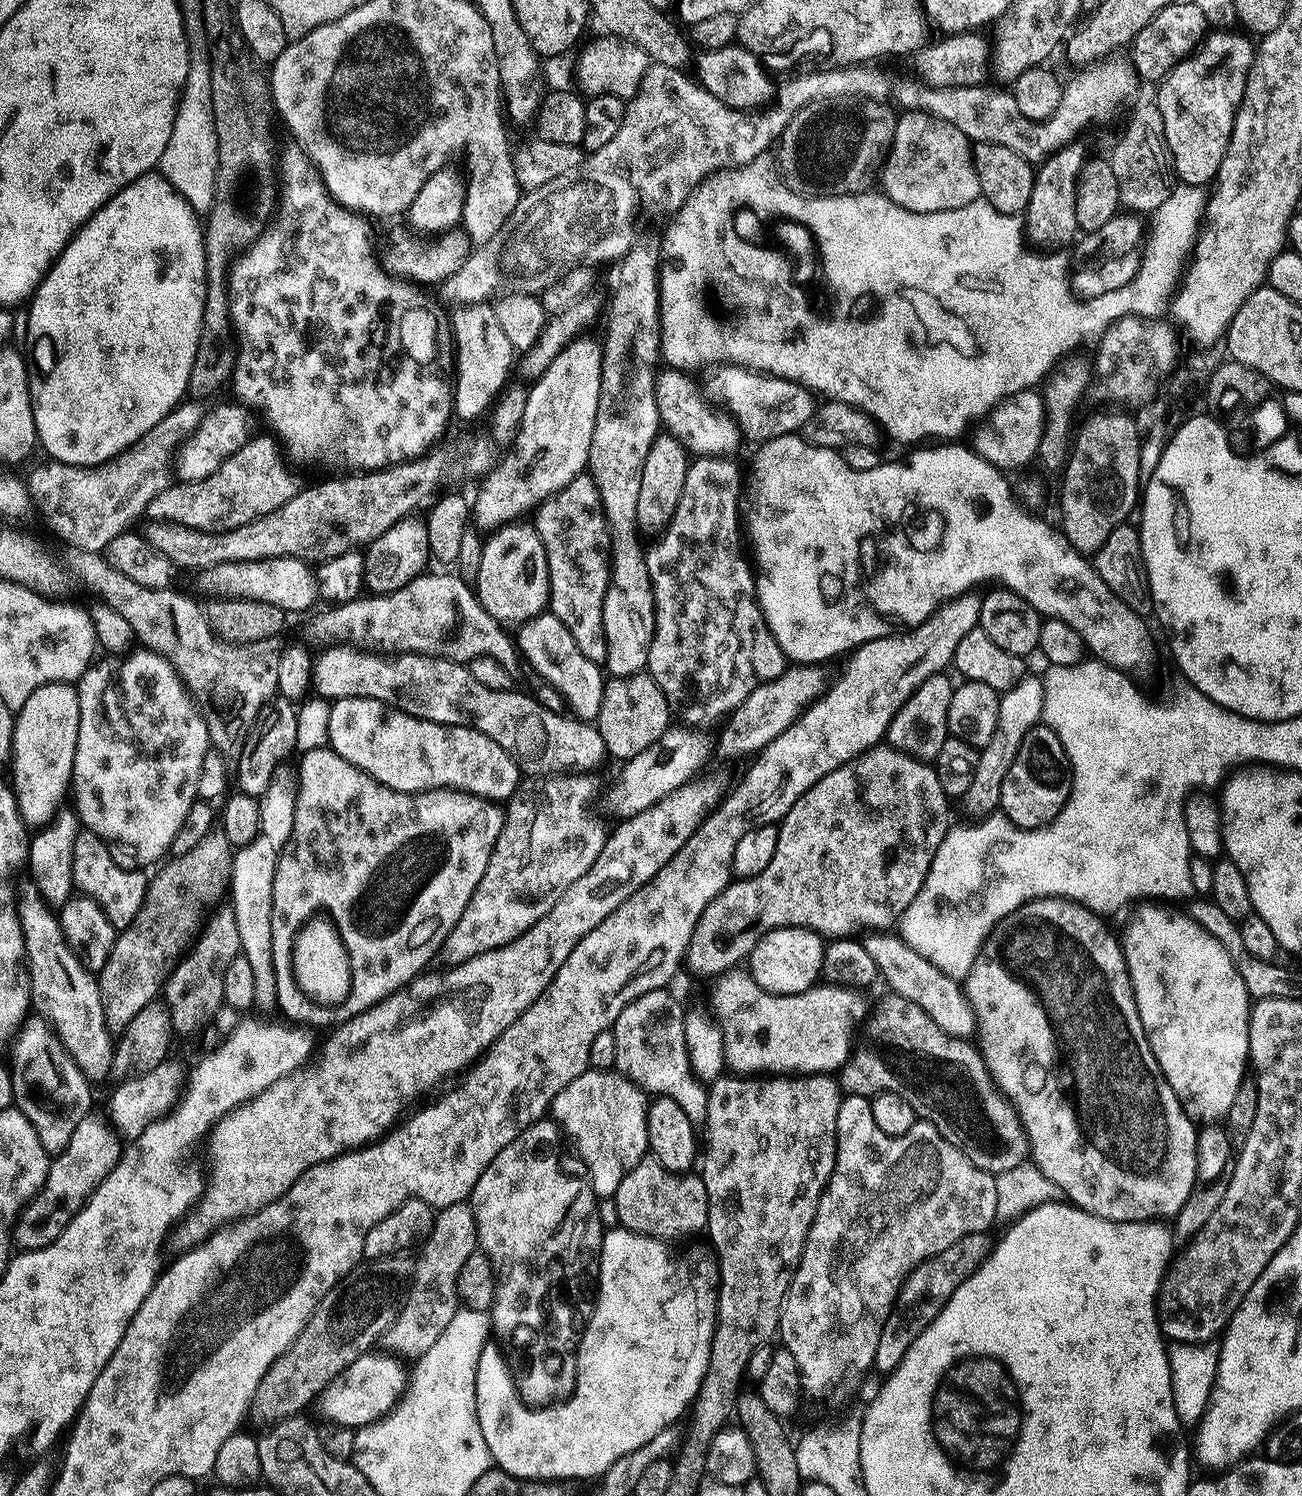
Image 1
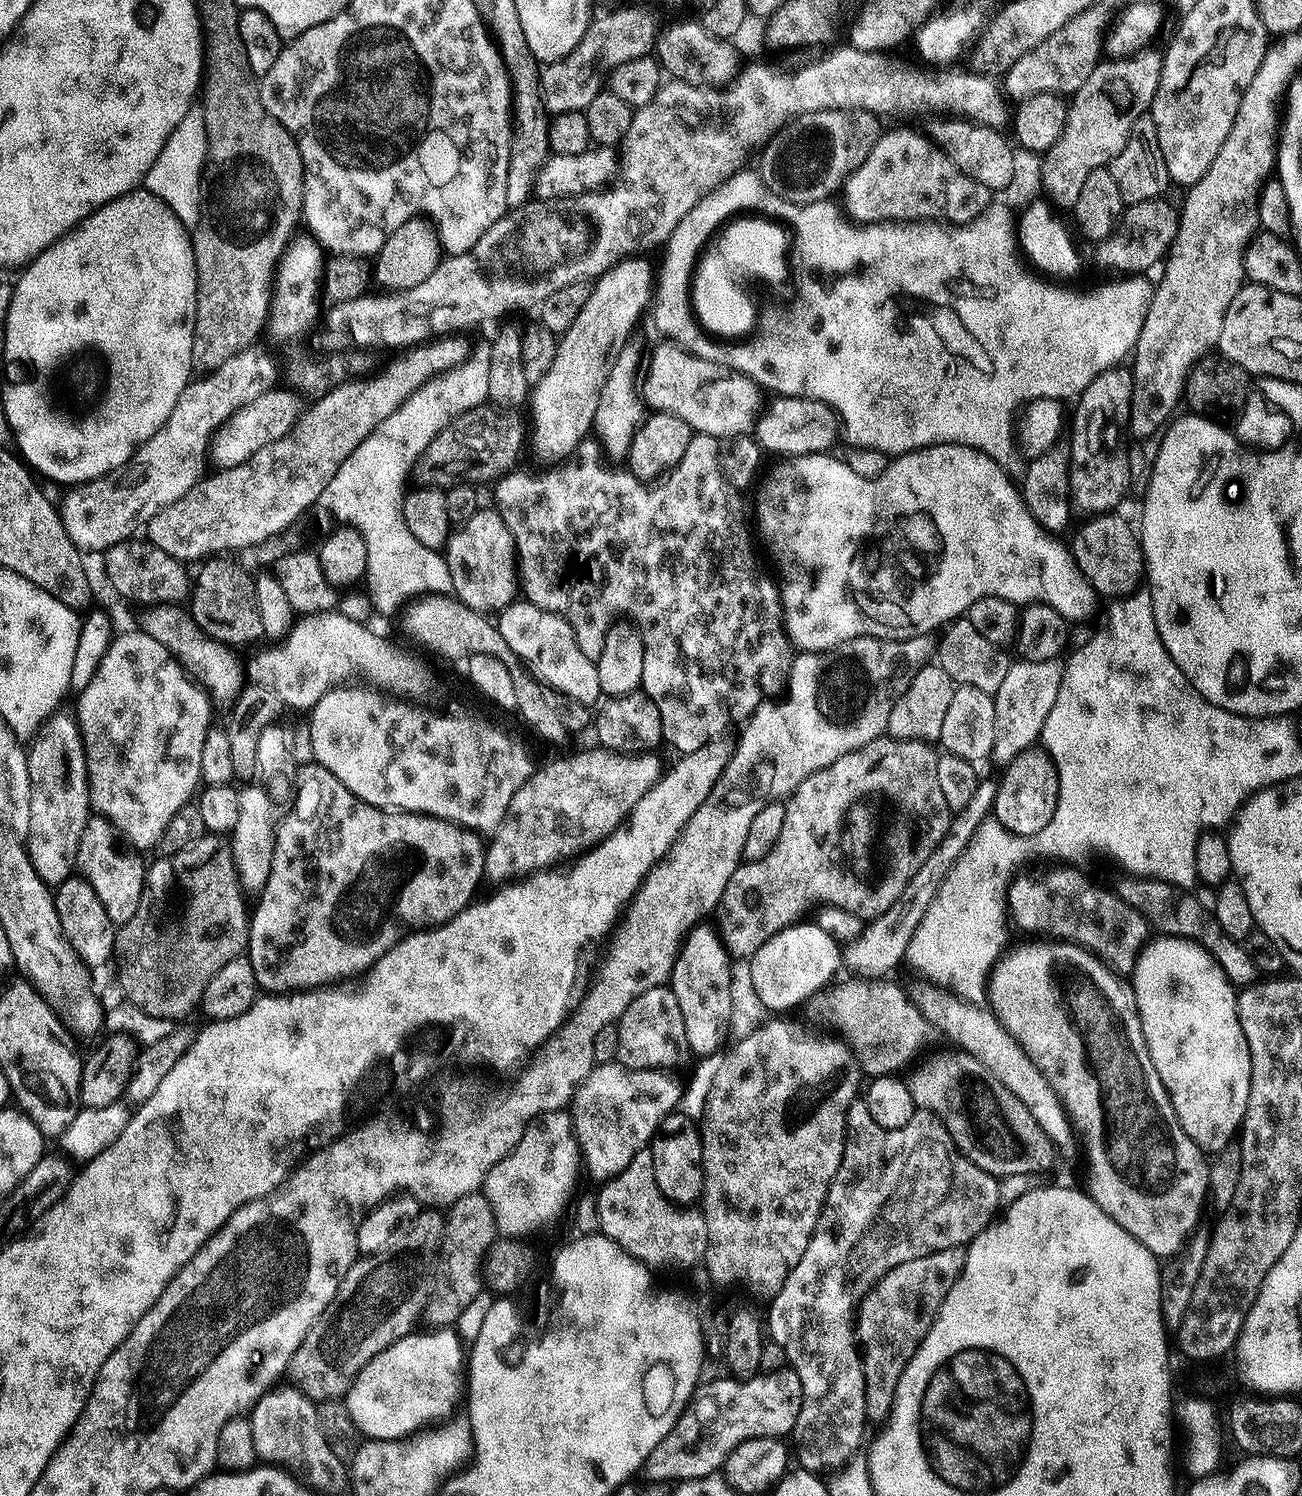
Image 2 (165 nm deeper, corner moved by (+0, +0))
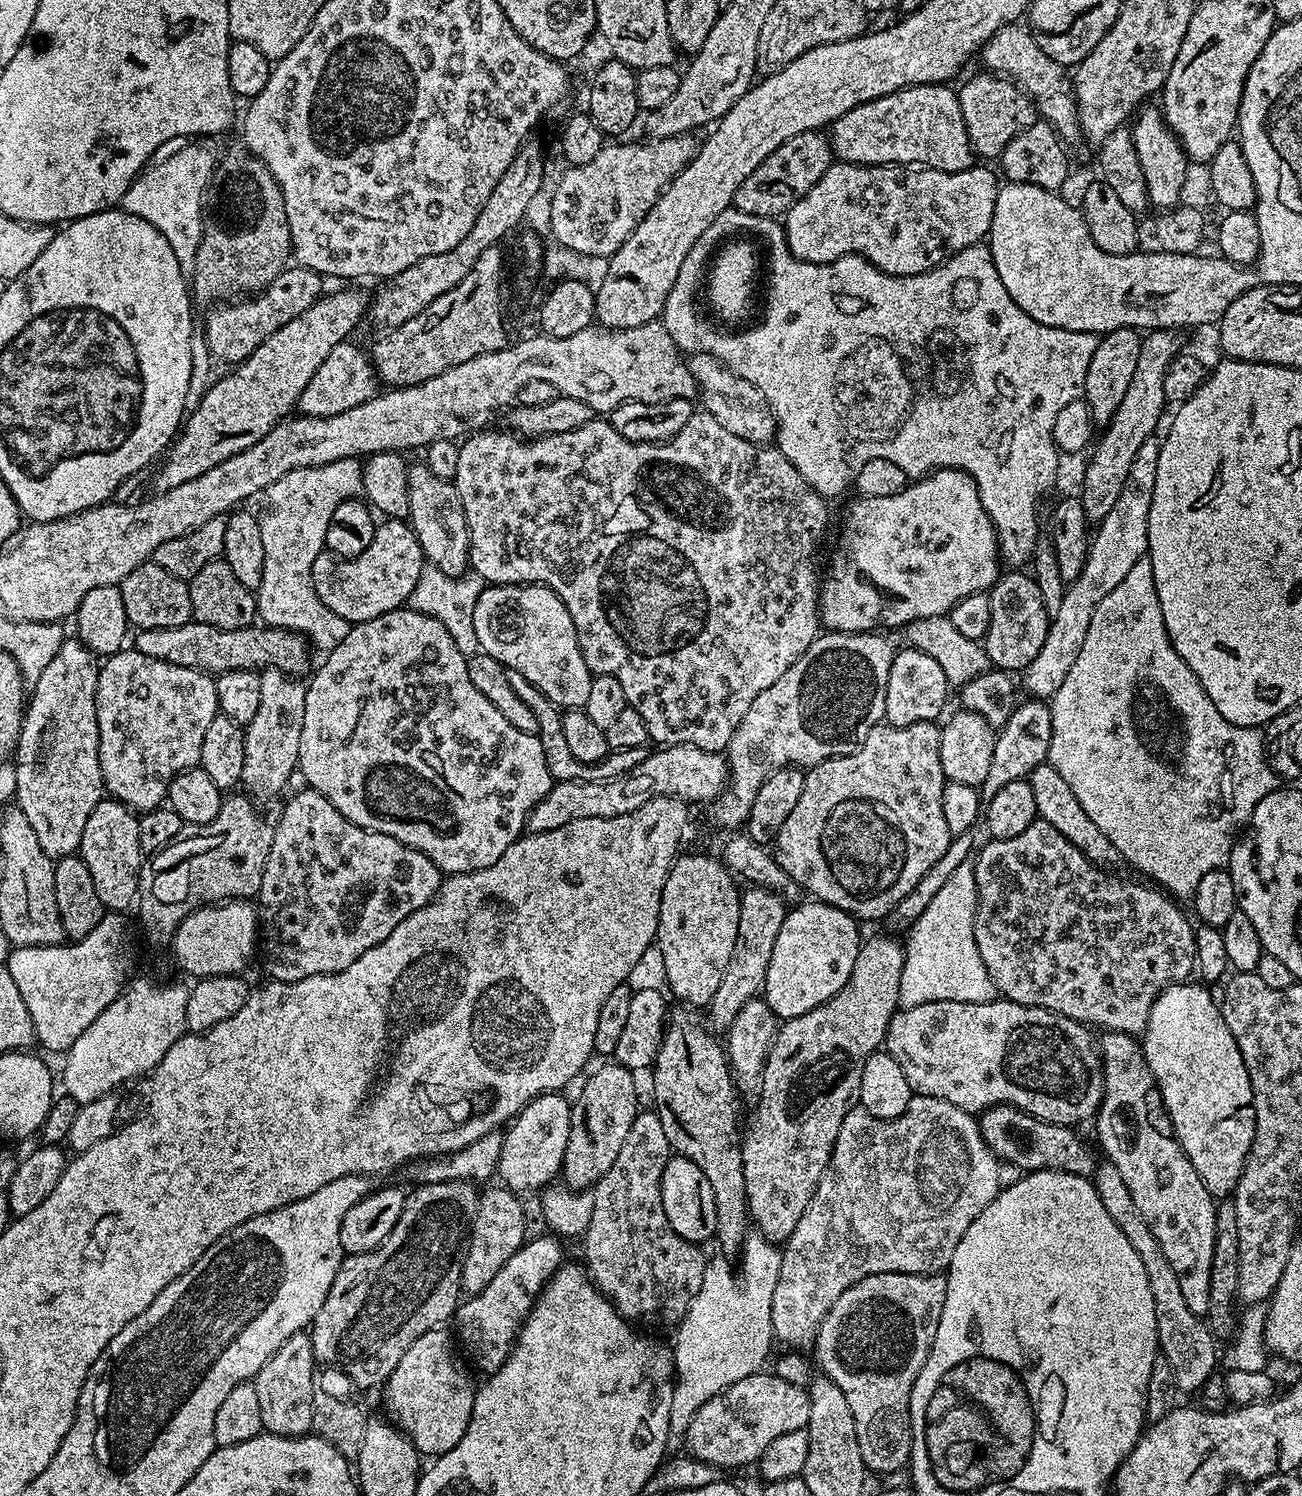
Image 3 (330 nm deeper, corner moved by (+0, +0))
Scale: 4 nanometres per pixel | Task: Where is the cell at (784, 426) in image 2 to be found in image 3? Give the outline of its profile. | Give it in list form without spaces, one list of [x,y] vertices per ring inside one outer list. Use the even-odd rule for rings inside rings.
[[[697,352],[687,357],[690,374],[694,374],[696,386],[704,404],[703,409],[711,413],[730,434],[743,438],[751,444],[769,445],[775,441],[779,431],[779,420],[773,413],[764,394],[753,383],[746,382],[712,355]]]

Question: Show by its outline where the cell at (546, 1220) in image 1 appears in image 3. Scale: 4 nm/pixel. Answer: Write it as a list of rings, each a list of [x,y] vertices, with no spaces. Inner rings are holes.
[[[545,1092],[543,1096],[533,1096],[532,1101],[518,1113],[515,1120],[507,1125],[502,1142],[502,1154],[500,1155],[500,1166],[498,1176],[503,1187],[517,1194],[524,1192],[536,1192],[549,1187],[552,1180],[561,1175],[564,1166],[564,1155],[566,1154],[566,1141],[570,1139],[570,1114],[572,1105],[569,1097],[564,1097],[560,1092]]]

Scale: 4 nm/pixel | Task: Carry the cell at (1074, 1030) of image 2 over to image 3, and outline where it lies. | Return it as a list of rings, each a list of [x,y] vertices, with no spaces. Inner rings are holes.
[[[1125,1032],[1103,1033],[1099,1037],[1098,1051],[1100,1065],[1104,1068],[1104,1097],[1100,1111],[1094,1117],[1096,1136],[1104,1147],[1107,1163],[1118,1168],[1138,1211],[1146,1220],[1146,1225],[1154,1237],[1161,1243],[1162,1251],[1178,1278],[1179,1289],[1190,1310],[1194,1314],[1207,1317],[1210,1306],[1210,1268],[1214,1257],[1215,1212],[1217,1201],[1206,1190],[1198,1170],[1186,1158],[1182,1146],[1172,1134],[1172,1123],[1160,1097],[1160,1087],[1156,1085],[1154,1074],[1144,1057],[1141,1041]]]

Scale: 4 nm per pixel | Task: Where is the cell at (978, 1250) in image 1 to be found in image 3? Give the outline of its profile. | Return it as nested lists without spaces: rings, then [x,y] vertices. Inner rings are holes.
[[[883,1272],[862,1278],[846,1294],[842,1294],[830,1306],[826,1318],[821,1322],[820,1328],[816,1331],[814,1349],[816,1348],[815,1363],[819,1371],[846,1394],[846,1403],[850,1405],[850,1414],[854,1414],[854,1434],[858,1434],[858,1450],[862,1450],[862,1462],[869,1473],[882,1472],[881,1474],[899,1473],[903,1464],[904,1467],[912,1459],[912,1427],[910,1426],[910,1394],[914,1390],[914,1382],[922,1370],[926,1358],[934,1346],[934,1334],[938,1334],[938,1322],[942,1318],[942,1306],[946,1306],[947,1279],[940,1274],[925,1274],[922,1272]]]

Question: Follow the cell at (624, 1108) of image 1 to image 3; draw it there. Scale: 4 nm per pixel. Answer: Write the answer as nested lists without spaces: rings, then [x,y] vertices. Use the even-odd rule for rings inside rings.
[[[753,886],[743,889],[738,910],[738,938],[734,938],[734,951],[730,953],[726,974],[722,974],[722,983],[706,1006],[706,1020],[713,1033],[720,1034],[731,1028],[742,1006],[746,1006],[746,1002],[763,993],[766,970],[770,970],[770,954],[774,954],[774,941],[778,939],[778,930],[782,930],[785,915],[786,904],[779,892]]]

